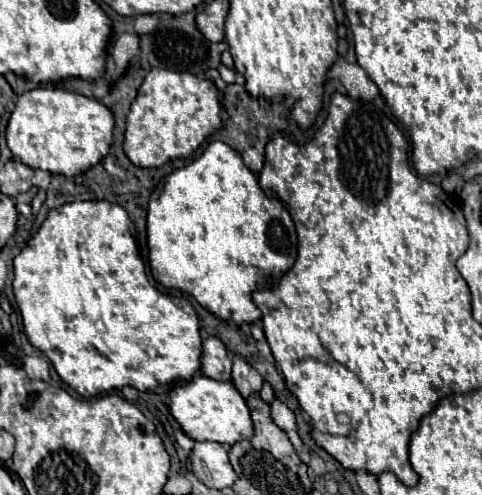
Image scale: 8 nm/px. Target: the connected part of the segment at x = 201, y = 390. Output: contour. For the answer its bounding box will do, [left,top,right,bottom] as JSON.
[170,373,252,445]

